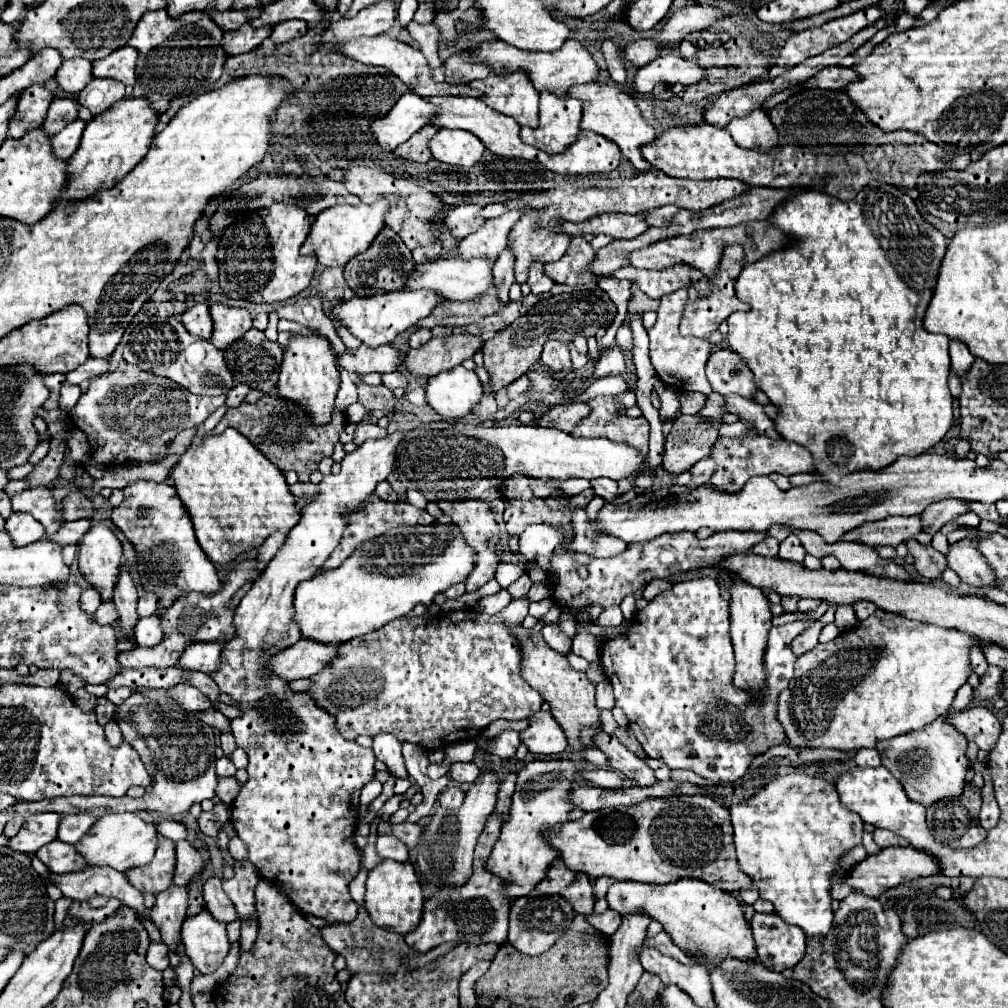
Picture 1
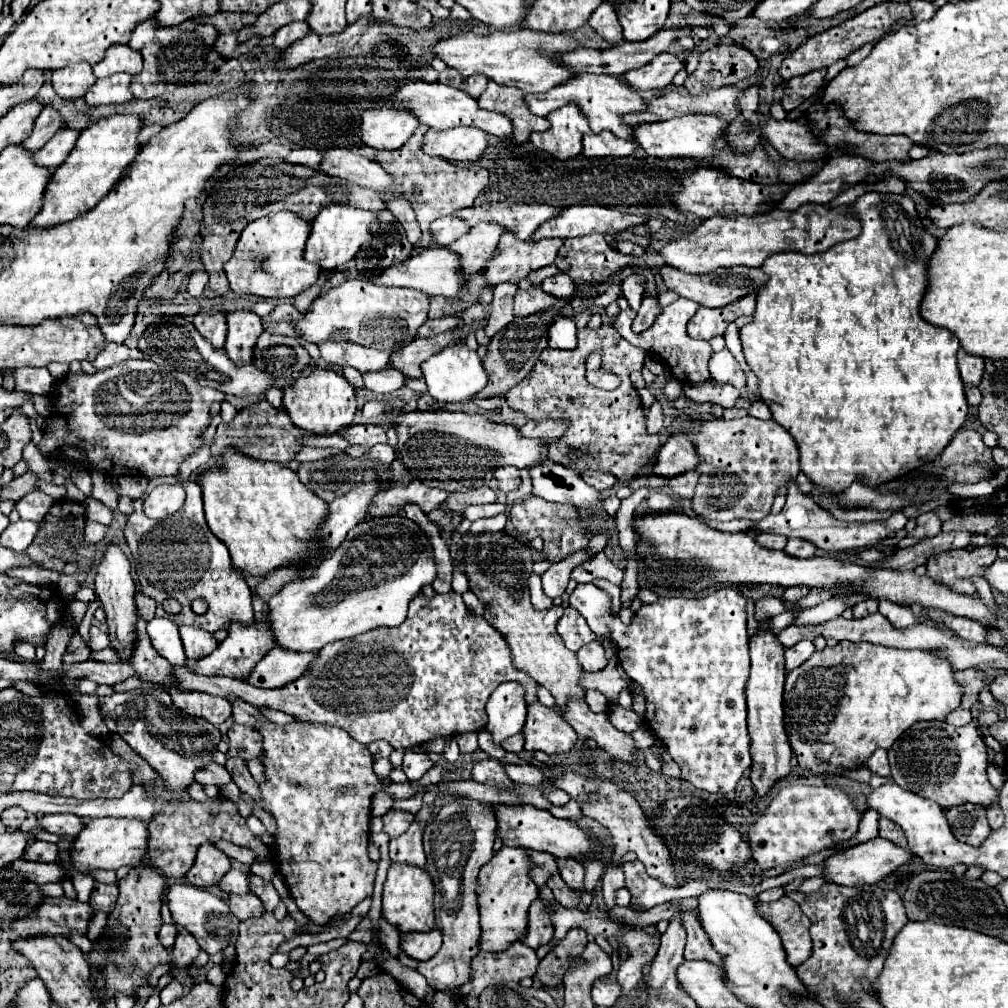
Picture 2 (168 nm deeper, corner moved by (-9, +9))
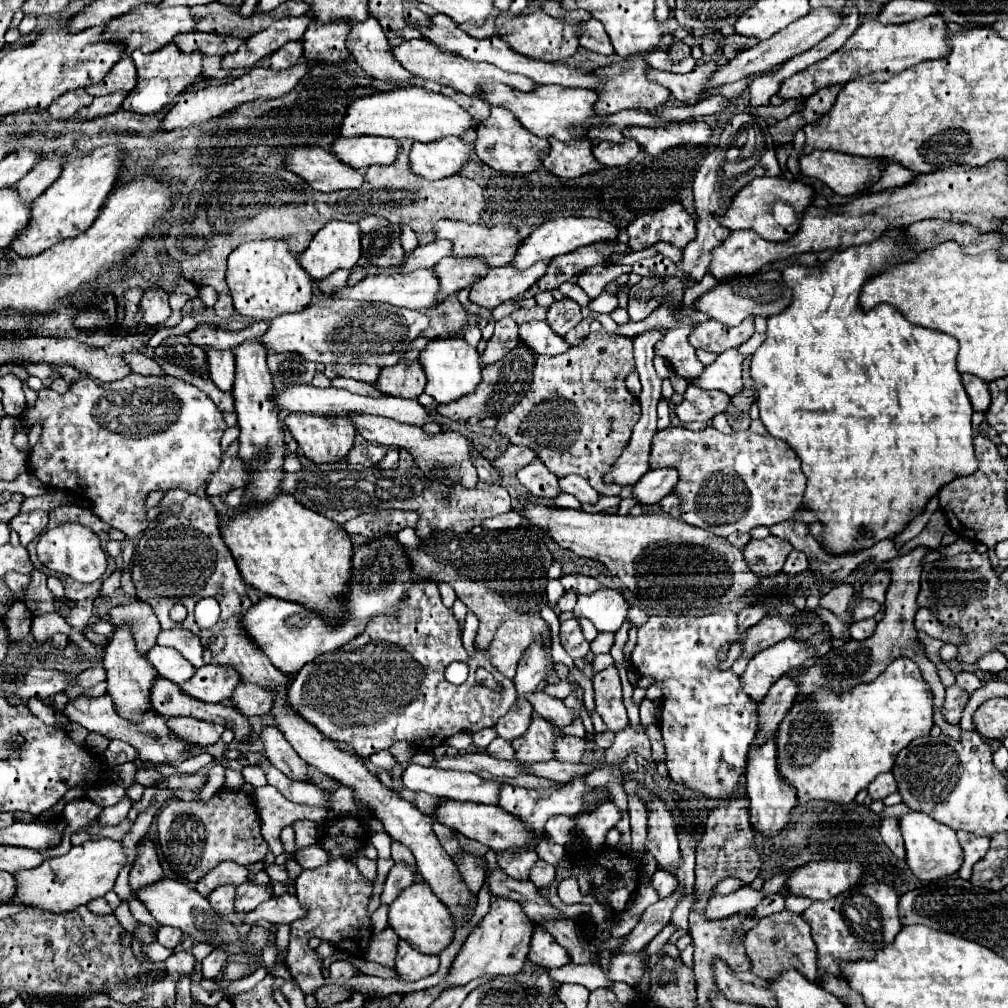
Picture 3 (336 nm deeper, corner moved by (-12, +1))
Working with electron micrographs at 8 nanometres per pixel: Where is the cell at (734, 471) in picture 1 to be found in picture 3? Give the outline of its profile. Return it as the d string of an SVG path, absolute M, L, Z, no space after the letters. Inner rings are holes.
M682 426L658 430L652 440L650 468L662 466L674 466L680 472L674 492L680 496L682 520L724 538L734 532L750 532L758 526L772 526L782 520L790 520L796 514L806 488L806 478L800 470L796 452L792 452L792 448L780 438L770 434L762 436L752 430L738 430L730 436L718 432L712 426L706 426L702 432L692 432Z

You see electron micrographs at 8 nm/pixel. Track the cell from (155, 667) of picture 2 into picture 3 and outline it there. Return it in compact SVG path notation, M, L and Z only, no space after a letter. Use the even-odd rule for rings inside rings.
M158 676L150 688L150 702L152 708L168 718L172 716L194 716L198 720L222 720L228 728L236 726L236 740L248 738L246 734L250 734L250 724L246 720L246 716L242 716L240 712L236 712L232 706L216 702L202 702L196 700L188 694L184 694L180 690L178 684L174 684L172 680L166 680L164 676Z

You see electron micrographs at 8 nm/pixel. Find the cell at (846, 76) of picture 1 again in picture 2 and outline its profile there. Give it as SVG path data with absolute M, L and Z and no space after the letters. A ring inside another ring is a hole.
M815 70L805 76L797 76L793 80L781 82L773 94L775 102L779 102L785 112L795 110L801 102L805 102L807 98L811 98L815 92L821 90L825 74L827 74L827 70Z

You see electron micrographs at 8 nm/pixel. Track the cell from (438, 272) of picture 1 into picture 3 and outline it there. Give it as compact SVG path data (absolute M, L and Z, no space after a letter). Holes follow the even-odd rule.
M418 268L408 274L398 274L398 272L384 272L376 276L366 276L360 280L356 286L346 286L342 290L336 290L334 296L342 298L352 298L352 300L366 300L366 302L388 302L400 308L412 308L412 310L428 310L438 306L438 290L440 290L440 280L430 268Z

